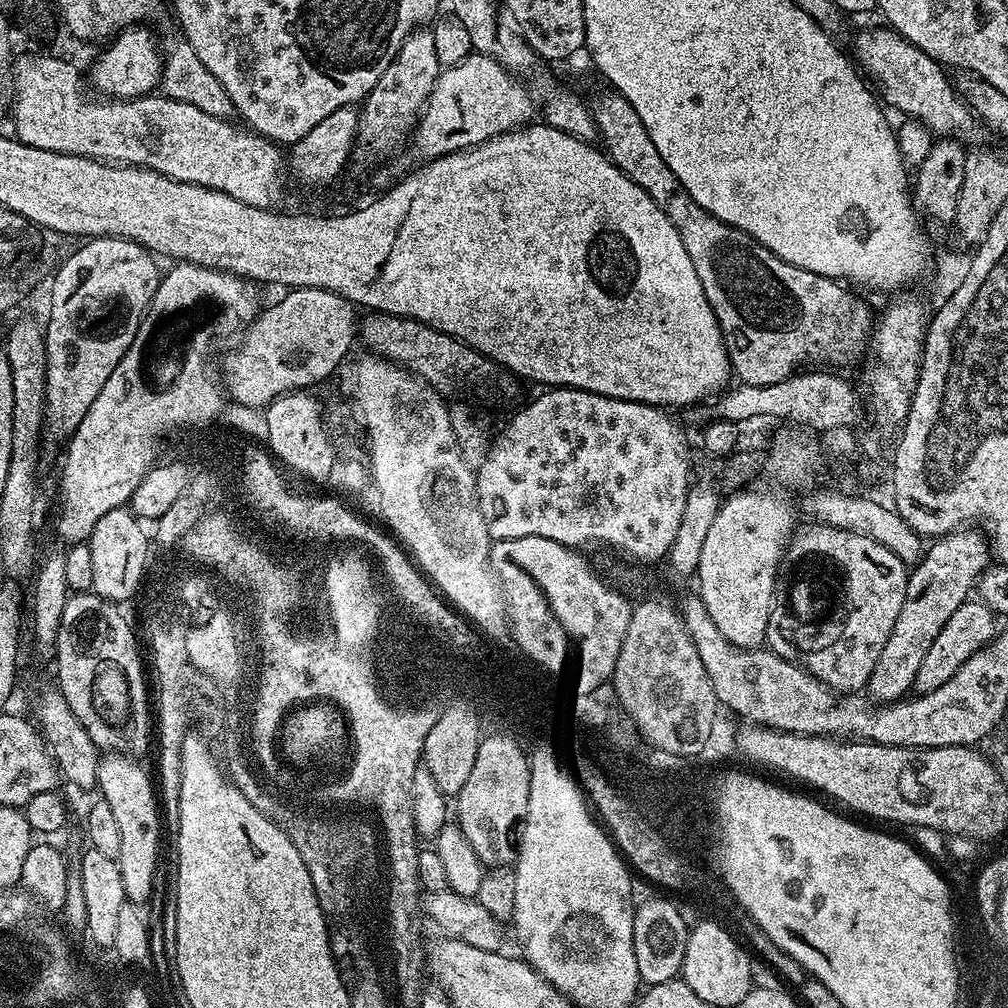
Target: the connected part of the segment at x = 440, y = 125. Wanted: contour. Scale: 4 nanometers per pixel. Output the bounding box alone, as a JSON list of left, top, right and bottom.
[410,54,497,158]

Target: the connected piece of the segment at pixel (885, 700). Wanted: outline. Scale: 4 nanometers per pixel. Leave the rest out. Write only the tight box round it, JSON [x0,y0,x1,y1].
[867,528,990,705]

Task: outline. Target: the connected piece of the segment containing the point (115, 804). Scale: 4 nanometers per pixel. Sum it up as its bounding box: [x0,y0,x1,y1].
[97,752,162,906]

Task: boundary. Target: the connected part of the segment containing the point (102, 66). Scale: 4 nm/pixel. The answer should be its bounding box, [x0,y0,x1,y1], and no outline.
[86,26,164,100]

